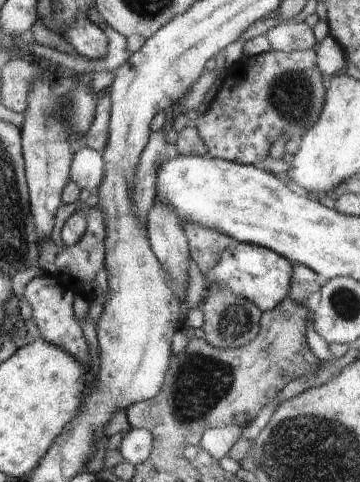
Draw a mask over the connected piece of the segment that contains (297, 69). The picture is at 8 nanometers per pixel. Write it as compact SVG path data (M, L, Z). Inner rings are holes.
M273 48L260 56L242 56L227 68L221 86L207 111L199 114L192 124L196 126L200 138L206 145L208 156L259 167L269 156L272 143L282 134L288 134L297 142L308 128L312 128L318 122L324 106L327 80L318 68L316 49L290 52ZM238 88L242 88L242 98L238 98Z

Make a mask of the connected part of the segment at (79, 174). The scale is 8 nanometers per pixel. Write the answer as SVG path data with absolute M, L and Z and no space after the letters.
M79 146L70 164L70 179L80 190L96 191L104 180L104 160L101 153Z

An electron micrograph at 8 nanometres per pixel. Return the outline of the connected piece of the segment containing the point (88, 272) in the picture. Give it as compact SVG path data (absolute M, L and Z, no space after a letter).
M99 205L89 208L86 230L76 244L58 246L52 237L44 238L40 244L37 266L58 281L58 284L71 290L74 294L81 295L88 302L98 298L104 300L108 294L109 274L106 270L106 222L104 222L104 212Z

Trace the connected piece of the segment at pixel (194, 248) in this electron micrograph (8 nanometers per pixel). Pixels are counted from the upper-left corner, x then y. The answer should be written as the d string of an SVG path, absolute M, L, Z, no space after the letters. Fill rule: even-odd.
M183 222L187 236L190 257L196 262L200 272L212 279L212 266L220 260L222 252L234 242L228 234L218 232L216 228L202 228L198 224Z

